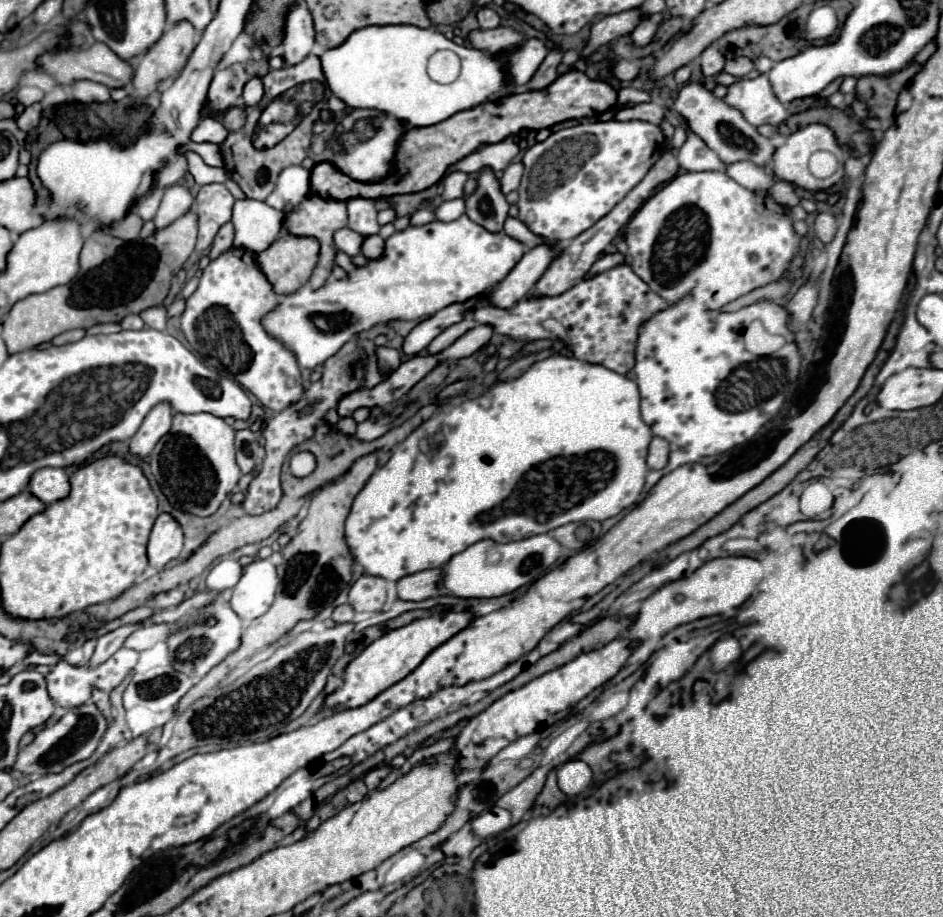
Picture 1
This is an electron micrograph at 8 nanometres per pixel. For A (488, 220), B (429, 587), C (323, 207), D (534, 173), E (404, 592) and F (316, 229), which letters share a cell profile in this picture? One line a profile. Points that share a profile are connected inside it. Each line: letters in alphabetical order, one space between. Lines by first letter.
A
B E
C F
D

